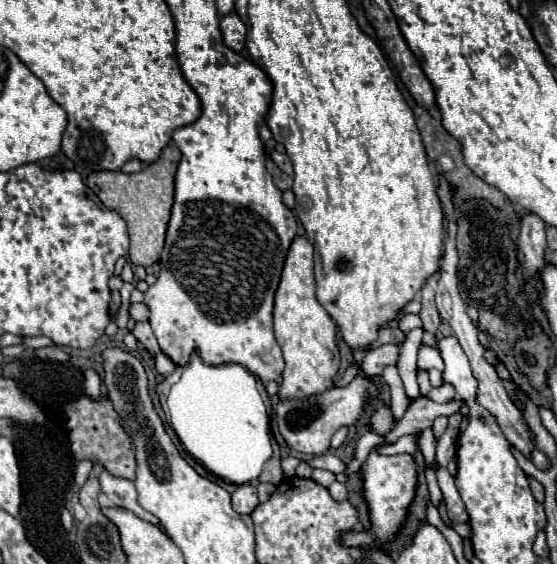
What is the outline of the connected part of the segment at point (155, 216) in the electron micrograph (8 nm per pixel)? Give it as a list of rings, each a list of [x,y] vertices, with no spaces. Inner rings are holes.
[[[170,142],[160,158],[150,164],[148,168],[142,168],[136,174],[124,174],[120,170],[102,170],[92,172],[88,176],[88,188],[102,200],[102,204],[108,210],[118,212],[124,222],[128,224],[130,234],[130,260],[136,266],[152,266],[158,262],[162,246],[164,246],[164,234],[170,220],[170,206],[174,202],[174,174],[180,162],[180,150]]]

